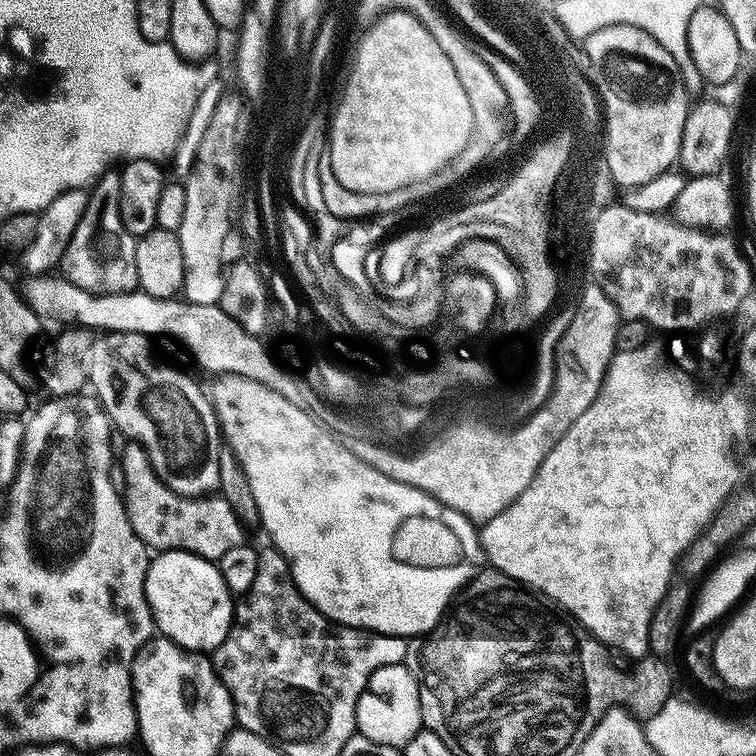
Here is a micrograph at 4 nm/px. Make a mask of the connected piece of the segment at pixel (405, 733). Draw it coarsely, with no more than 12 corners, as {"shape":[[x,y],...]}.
{"shape":[[387,664],[358,698],[356,732],[403,749],[421,731],[420,691]]}

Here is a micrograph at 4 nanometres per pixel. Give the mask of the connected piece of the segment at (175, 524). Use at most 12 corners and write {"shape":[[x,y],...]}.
{"shape":[[140,444],[119,453],[130,526],[218,562],[246,528],[220,494],[179,496]]}

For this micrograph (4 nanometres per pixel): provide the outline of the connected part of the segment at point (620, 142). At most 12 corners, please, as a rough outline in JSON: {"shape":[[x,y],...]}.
{"shape":[[643,28],[582,41],[610,174],[639,188],[677,163],[690,111]]}

